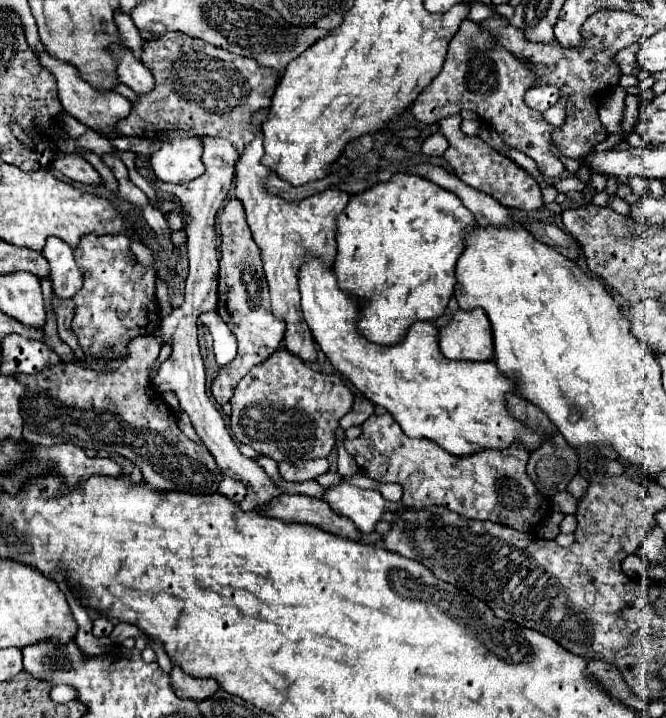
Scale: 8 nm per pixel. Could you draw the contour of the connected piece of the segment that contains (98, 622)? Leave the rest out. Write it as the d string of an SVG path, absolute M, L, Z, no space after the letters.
M97 618L93 621L92 633L96 637L109 636L113 631L114 624L111 620L104 618Z

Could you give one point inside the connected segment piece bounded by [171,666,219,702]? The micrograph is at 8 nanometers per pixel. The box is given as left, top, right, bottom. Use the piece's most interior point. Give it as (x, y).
(186, 686)

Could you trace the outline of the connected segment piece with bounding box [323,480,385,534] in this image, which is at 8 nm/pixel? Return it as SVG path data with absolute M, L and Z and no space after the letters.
M343 480L325 488L323 500L335 514L353 520L363 534L373 532L385 512L385 498L377 490L363 490Z

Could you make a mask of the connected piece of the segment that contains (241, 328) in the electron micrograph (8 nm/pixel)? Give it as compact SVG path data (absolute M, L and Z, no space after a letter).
M237 198L229 200L227 206L219 214L221 228L221 260L219 260L219 304L217 314L227 324L231 334L237 338L237 356L231 364L223 366L211 386L211 394L217 404L227 404L231 400L239 384L239 380L257 364L267 360L283 340L285 324L271 314L269 304L269 288L263 276L261 252L255 240L251 238L251 230L245 222L243 206Z

